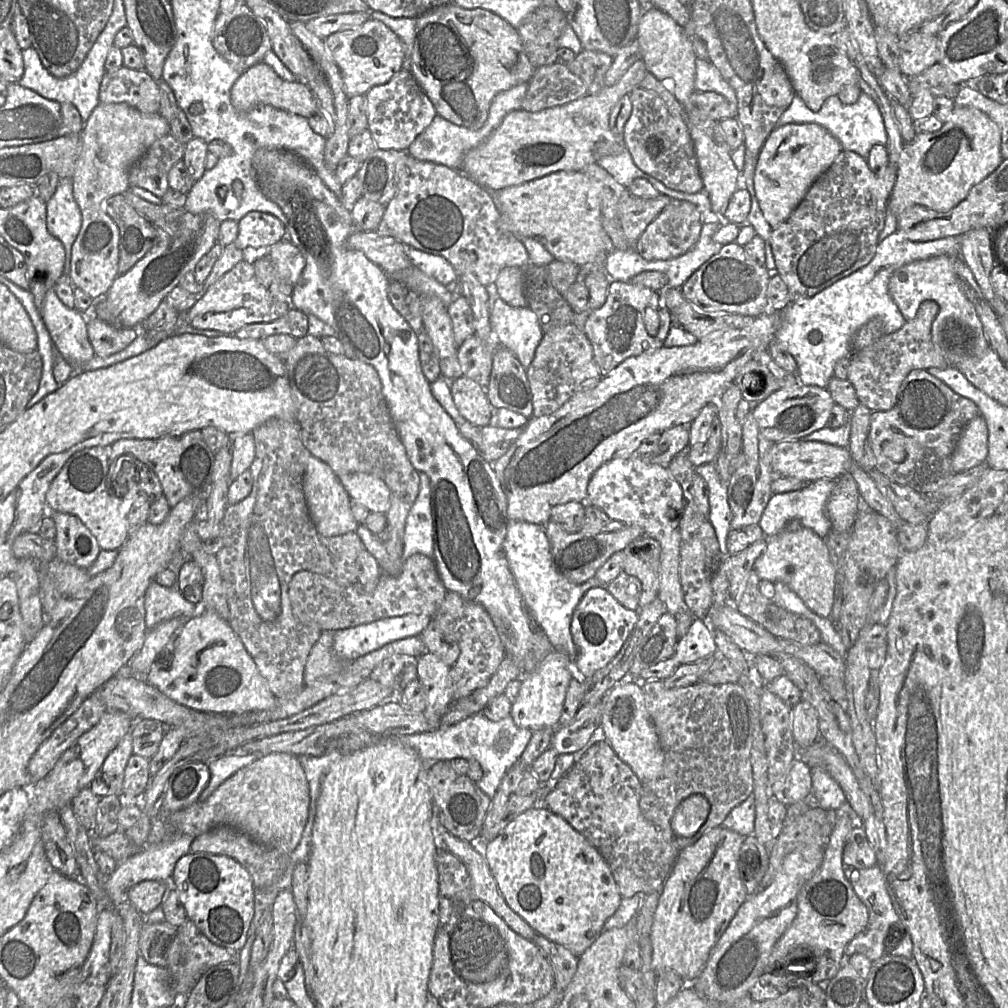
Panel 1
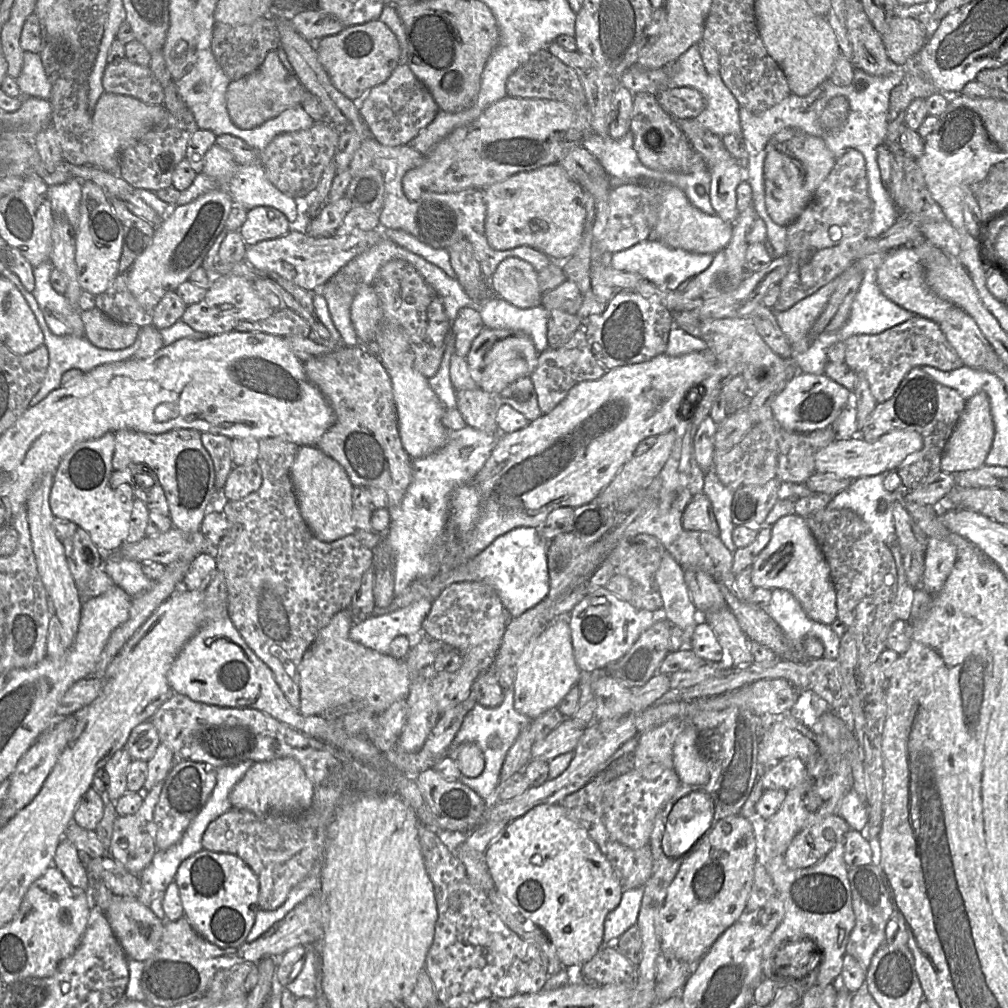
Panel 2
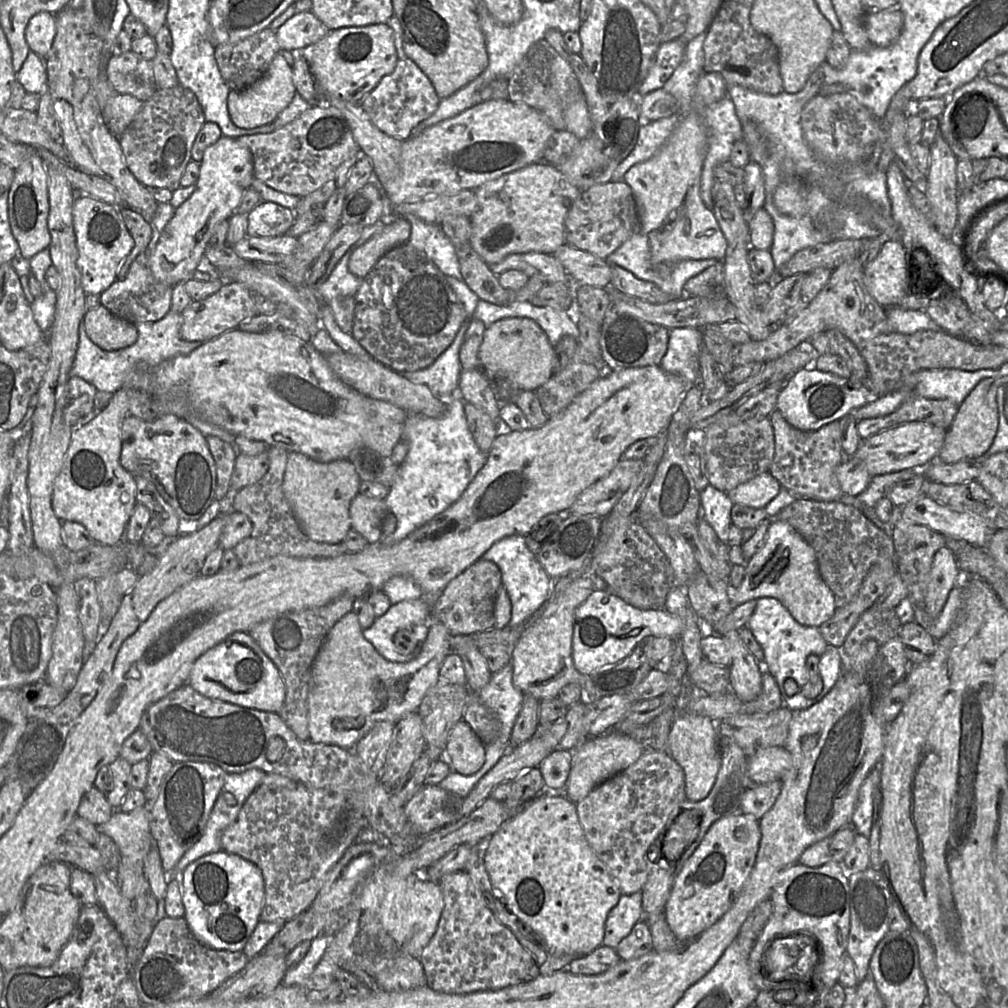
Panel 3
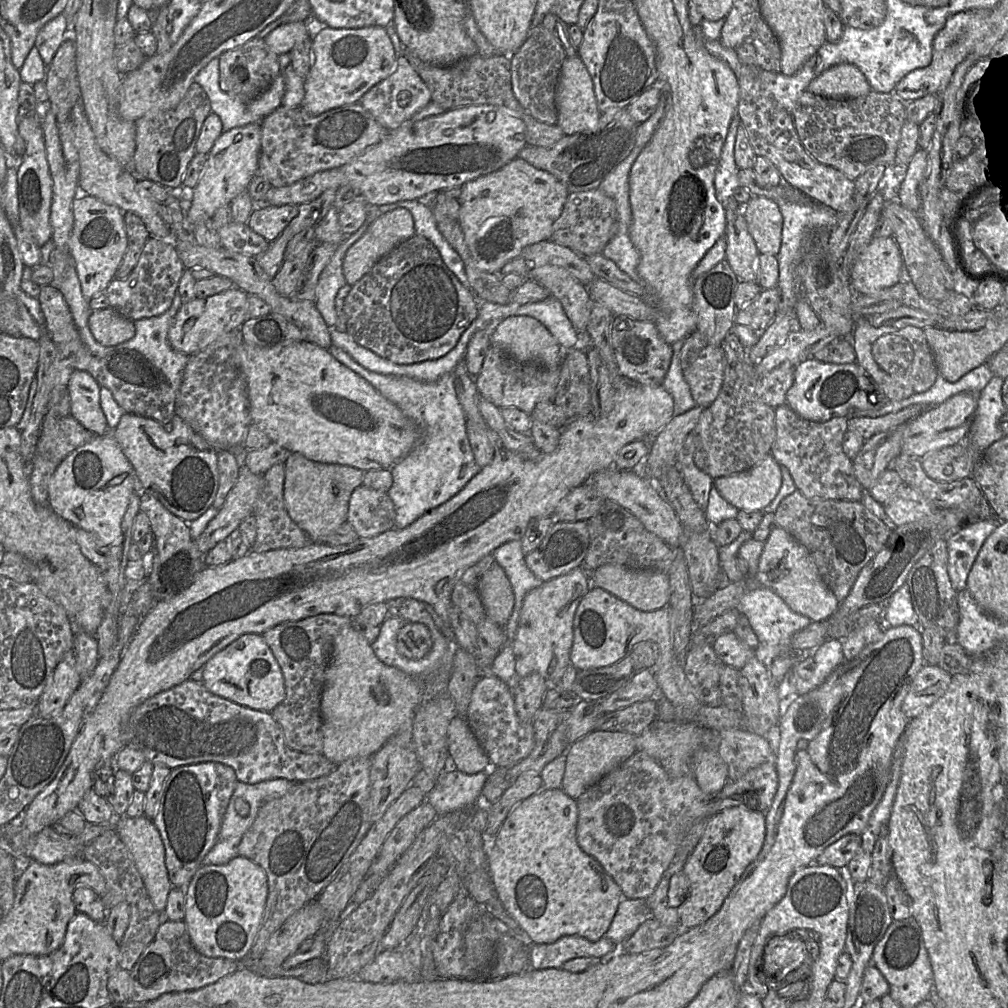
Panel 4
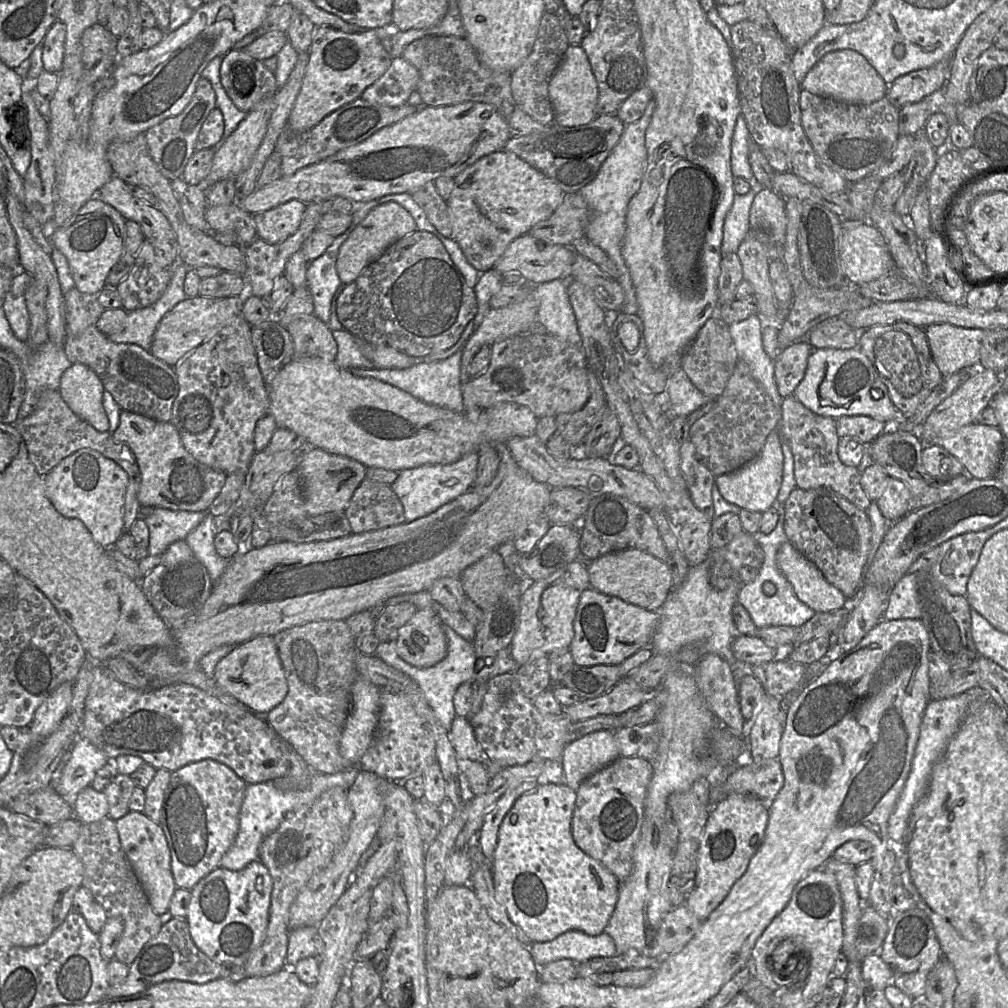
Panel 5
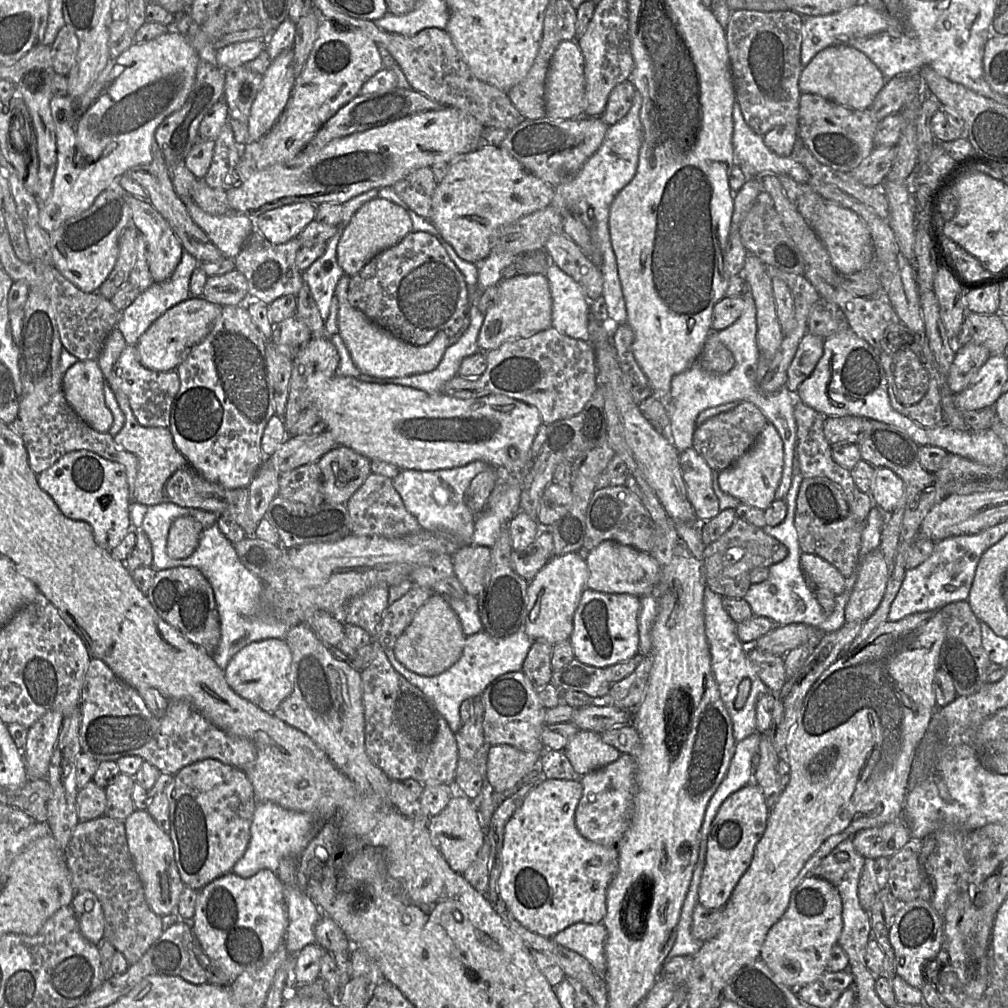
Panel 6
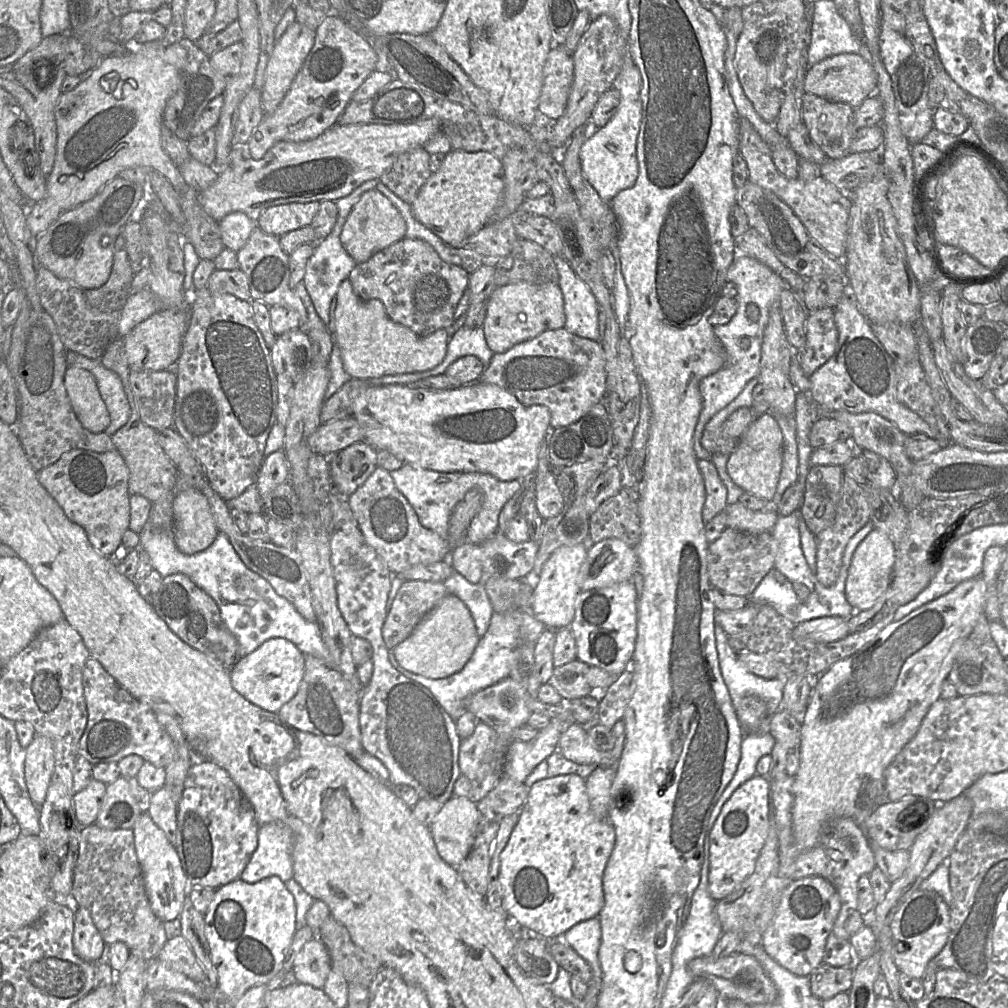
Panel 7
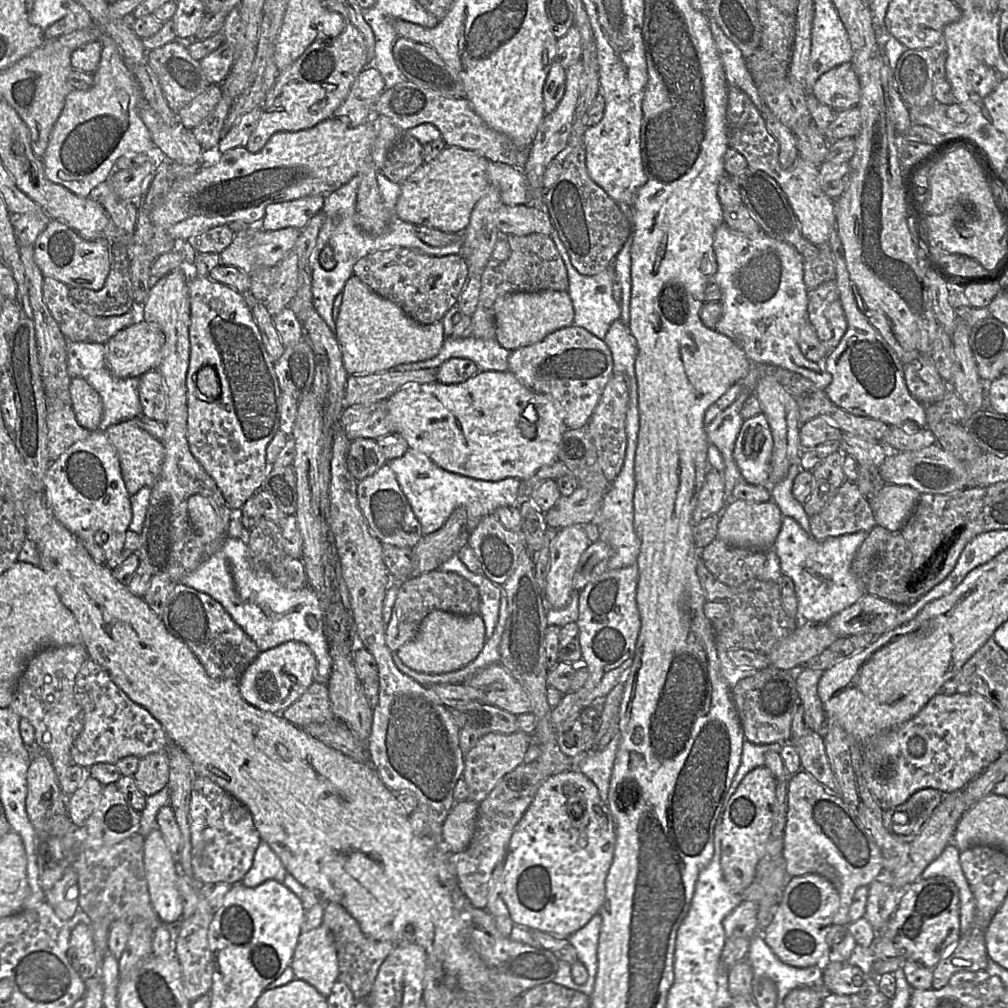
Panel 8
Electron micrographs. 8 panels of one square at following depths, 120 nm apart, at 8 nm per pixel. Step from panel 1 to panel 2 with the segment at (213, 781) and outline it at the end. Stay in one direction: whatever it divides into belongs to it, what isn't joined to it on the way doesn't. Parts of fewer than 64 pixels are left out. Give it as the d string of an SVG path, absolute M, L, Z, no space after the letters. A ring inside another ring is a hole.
M244 761L237 765L231 765L231 766L221 766L216 768L216 784L213 788L212 793L210 794L208 800L206 801L205 805L202 807L200 812L195 816L195 819L193 820L196 823L201 823L201 827L204 823L206 823L206 820L208 820L208 817L210 816L211 812L214 810L215 805L217 804L217 801L220 801L221 798L224 795L227 795L228 801L230 803L229 809L232 809L232 805L229 799L230 793L233 789L233 787L243 778L247 770L252 766L254 761Z

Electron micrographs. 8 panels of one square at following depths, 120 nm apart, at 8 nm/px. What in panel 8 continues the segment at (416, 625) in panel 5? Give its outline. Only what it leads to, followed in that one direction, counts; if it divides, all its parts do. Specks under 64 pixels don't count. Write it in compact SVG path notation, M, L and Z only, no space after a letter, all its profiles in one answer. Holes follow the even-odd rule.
M434 610L423 619L415 638L406 642L395 653L406 666L417 672L449 673L472 662L485 642L485 624L479 614L462 616Z

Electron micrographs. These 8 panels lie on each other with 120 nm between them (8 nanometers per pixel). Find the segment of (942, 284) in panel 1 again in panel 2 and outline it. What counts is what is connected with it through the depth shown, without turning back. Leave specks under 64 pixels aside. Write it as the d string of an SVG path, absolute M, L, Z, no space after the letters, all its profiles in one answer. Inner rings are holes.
M902 246L888 252L886 259L877 270L877 284L881 292L899 307L937 324L945 319L945 312L953 307L951 303L939 298L927 286L920 256L911 246Z

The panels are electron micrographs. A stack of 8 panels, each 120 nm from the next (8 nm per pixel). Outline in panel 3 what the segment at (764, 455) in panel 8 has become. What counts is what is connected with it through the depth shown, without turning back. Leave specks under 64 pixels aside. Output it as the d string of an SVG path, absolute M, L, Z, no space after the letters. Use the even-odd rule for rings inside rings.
M770 471L740 484L727 494L734 504L763 508L779 493L781 485Z

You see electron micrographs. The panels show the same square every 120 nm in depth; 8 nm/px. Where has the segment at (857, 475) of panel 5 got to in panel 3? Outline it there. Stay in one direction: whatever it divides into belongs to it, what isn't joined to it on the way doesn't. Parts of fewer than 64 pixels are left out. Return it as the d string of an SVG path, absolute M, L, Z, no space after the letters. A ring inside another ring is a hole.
M774 409L770 421L774 431L775 452L769 471L781 487L803 498L818 501L838 501L842 495L846 495L835 476L837 467L844 460L839 420L816 430L805 431L791 426L780 411Z

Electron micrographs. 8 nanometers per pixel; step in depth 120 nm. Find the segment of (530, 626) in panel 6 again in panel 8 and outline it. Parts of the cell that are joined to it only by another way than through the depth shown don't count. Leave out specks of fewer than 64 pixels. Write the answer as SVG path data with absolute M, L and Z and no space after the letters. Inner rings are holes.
M581 525L556 530L550 541L549 570L544 600L549 608L562 609L575 591L573 576L583 553L591 542Z

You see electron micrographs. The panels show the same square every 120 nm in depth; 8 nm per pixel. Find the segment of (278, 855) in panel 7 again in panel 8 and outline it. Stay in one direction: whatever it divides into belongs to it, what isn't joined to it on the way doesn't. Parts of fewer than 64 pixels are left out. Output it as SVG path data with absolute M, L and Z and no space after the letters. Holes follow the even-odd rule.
M260 838L260 843L255 851L253 862L241 883L249 888L254 888L266 880L276 880L283 883L287 874L282 861L272 848Z

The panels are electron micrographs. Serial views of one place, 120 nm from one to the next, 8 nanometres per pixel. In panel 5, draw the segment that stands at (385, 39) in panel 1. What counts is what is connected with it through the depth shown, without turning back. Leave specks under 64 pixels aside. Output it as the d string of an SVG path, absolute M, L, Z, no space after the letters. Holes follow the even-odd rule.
M319 26L315 28L309 50L309 61L287 126L305 132L323 118L362 95L362 92L388 69L392 61L378 36L378 30L363 29L354 33Z

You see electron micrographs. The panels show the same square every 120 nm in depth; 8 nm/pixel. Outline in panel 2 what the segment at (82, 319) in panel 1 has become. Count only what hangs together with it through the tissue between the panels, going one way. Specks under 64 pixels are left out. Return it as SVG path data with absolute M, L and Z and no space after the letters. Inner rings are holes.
M51 261L33 268L35 288L32 295L36 299L44 320L52 334L56 336L85 336L84 325L78 308L75 308L51 286Z

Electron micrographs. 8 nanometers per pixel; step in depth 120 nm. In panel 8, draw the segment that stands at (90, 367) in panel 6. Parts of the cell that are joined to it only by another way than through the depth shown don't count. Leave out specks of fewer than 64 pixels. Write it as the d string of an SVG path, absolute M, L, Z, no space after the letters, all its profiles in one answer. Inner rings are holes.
M80 377L71 378L69 390L77 422L89 431L98 430L103 404L97 391Z

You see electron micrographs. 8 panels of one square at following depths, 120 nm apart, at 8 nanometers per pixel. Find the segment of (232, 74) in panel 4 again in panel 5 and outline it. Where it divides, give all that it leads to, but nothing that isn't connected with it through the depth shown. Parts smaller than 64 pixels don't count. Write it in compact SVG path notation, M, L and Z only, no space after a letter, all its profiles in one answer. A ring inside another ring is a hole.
M231 49L222 57L220 80L228 97L244 112L279 89L275 74L243 49Z

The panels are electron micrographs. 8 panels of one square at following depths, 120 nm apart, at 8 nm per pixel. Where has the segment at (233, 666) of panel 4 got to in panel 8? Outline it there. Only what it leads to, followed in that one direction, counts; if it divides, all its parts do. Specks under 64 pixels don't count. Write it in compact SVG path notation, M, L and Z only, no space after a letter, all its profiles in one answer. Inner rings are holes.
M291 640L260 652L237 683L246 702L263 711L281 714L315 681L316 666L317 661L310 647L303 642Z

